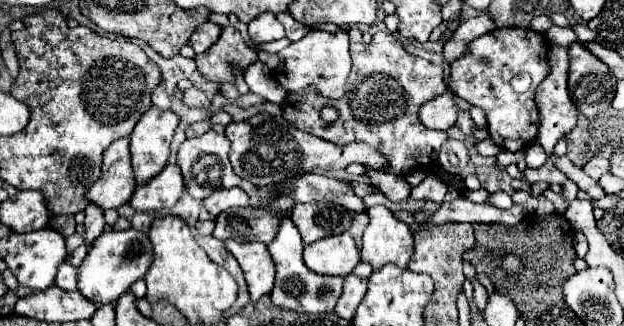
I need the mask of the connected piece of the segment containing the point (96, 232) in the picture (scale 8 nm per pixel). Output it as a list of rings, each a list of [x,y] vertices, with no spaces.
[[[89,205],[85,209],[85,245],[89,247],[89,243],[93,243],[93,239],[97,239],[103,233],[105,227],[105,219],[103,219],[103,209],[97,205]]]

